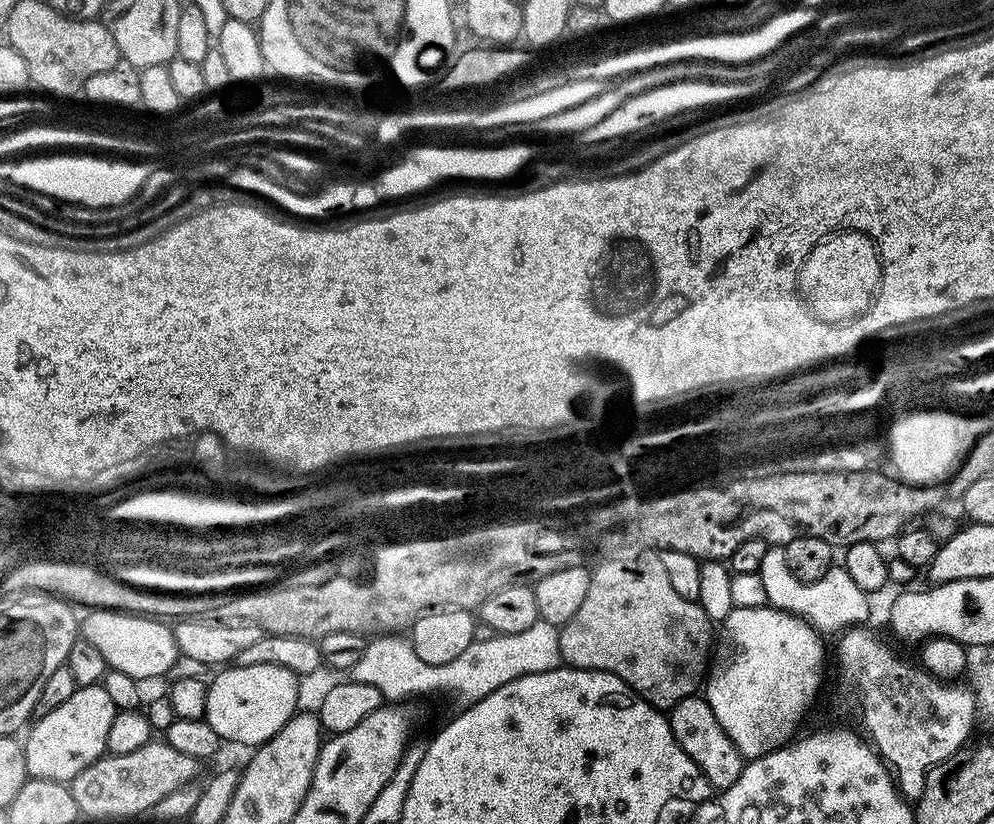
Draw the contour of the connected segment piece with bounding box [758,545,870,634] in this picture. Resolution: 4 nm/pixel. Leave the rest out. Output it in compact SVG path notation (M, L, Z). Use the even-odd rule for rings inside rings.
M771 545L760 567L759 580L771 607L804 618L817 631L834 634L867 621L865 619L870 612L869 597L849 581L848 572L842 566L834 566L818 582L806 584L790 573L784 548L781 545Z

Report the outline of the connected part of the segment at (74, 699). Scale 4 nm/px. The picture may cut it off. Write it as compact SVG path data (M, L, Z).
M103 683L77 687L76 692L62 702L62 706L39 717L27 729L28 741L25 739L22 747L28 776L38 780L72 781L79 772L86 770L86 766L105 755L106 734L110 734L110 722L114 722L117 711Z

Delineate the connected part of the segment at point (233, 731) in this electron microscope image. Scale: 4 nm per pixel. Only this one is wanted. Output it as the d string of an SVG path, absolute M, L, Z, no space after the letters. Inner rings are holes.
M277 664L262 666L225 667L208 684L208 697L204 711L207 722L214 726L221 741L233 740L236 744L265 744L297 711L296 695L300 688L295 672Z

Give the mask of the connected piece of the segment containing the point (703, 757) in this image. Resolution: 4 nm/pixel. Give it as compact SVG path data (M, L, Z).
M703 695L682 698L682 702L670 709L668 724L678 746L682 746L682 750L686 750L688 757L700 767L713 789L723 790L738 782L738 774L742 774L746 757L738 750L738 746L734 746L734 742L730 742L726 730L722 730L718 718L714 718L714 710L710 710Z

